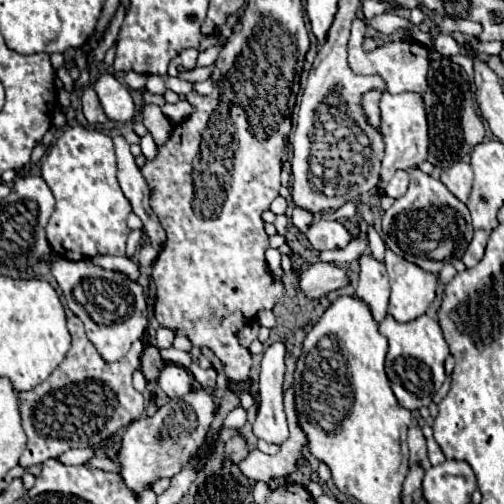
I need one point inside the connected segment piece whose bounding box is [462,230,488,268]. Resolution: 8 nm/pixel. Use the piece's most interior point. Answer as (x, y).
(475, 251)

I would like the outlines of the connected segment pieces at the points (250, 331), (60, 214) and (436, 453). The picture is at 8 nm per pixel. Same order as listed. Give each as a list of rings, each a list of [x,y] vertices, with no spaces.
[[[254,322],[254,324],[246,324],[246,328],[244,328],[244,330],[240,332],[240,336],[238,336],[238,338],[240,338],[240,344],[248,348],[250,342],[258,338],[258,328],[260,328],[258,322]]]
[[[70,126],[48,148],[40,172],[56,198],[56,210],[46,226],[52,250],[60,258],[74,262],[96,254],[124,256],[128,238],[126,218],[132,212],[132,206],[116,180],[112,138],[84,126]]]
[[[434,438],[428,440],[428,458],[430,458],[432,466],[438,466],[438,464],[442,464],[446,460],[446,456],[442,454],[442,450],[438,448],[438,444],[436,444]]]

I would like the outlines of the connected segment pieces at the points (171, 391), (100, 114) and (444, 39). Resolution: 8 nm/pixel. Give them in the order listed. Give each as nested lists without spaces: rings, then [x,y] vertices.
[[[164,364],[158,378],[158,388],[170,398],[182,398],[186,392],[190,392],[190,374],[176,364]]]
[[[86,86],[86,88],[82,90],[80,102],[82,102],[82,112],[84,112],[84,116],[86,116],[86,120],[88,120],[90,124],[96,124],[96,122],[104,124],[104,122],[108,120],[108,116],[104,114],[104,110],[102,110],[102,106],[100,106],[100,100],[98,100],[94,88]]]
[[[440,34],[434,40],[434,46],[444,56],[456,56],[456,54],[460,54],[460,46],[458,46],[458,42],[450,34]]]

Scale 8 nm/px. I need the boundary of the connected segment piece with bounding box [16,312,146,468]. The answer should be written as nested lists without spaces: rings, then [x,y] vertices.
[[[70,312],[66,314],[66,320],[72,346],[62,364],[34,390],[16,394],[22,428],[28,436],[26,450],[20,456],[20,466],[24,468],[42,464],[48,458],[58,458],[72,448],[94,446],[96,442],[118,434],[120,428],[138,420],[146,408],[144,396],[132,386],[132,374],[140,368],[144,342],[136,340],[122,360],[106,364],[98,352],[94,352],[94,346],[86,340],[82,322]]]

